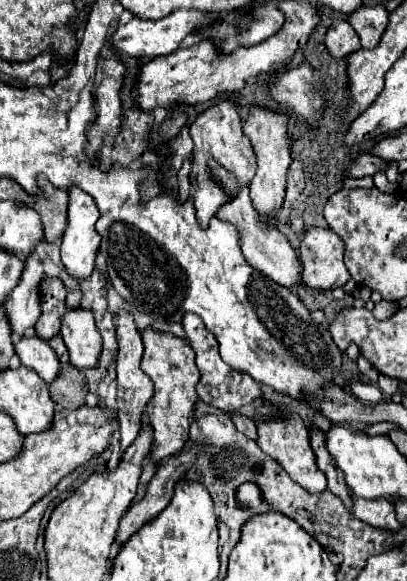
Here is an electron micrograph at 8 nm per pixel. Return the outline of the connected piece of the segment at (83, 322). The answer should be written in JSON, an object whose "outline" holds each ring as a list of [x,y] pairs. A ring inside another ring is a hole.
{"outline":[[[86,309],[68,311],[62,321],[60,335],[70,351],[70,363],[76,369],[92,369],[102,353],[102,337],[94,325],[92,313]]]}

